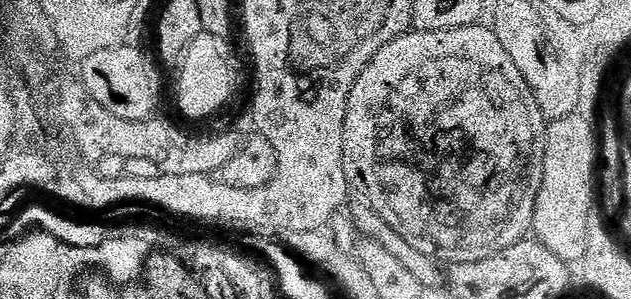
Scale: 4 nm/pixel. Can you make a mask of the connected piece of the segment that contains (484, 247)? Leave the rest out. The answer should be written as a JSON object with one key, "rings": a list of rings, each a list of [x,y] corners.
{"rings":[[[477,23],[435,32],[411,30],[388,42],[388,46],[380,49],[376,58],[368,62],[356,86],[352,86],[344,122],[344,174],[350,179],[351,185],[357,191],[359,188],[361,195],[377,210],[380,218],[384,218],[384,222],[388,222],[396,234],[408,238],[408,242],[412,242],[420,254],[428,254],[439,262],[450,264],[467,264],[492,258],[492,254],[502,252],[523,239],[534,222],[534,207],[544,174],[546,115],[540,110],[528,82],[524,82],[524,74],[516,70],[516,62],[508,58],[508,50],[500,46],[500,38],[496,38],[493,27],[482,27],[481,23]]]}

